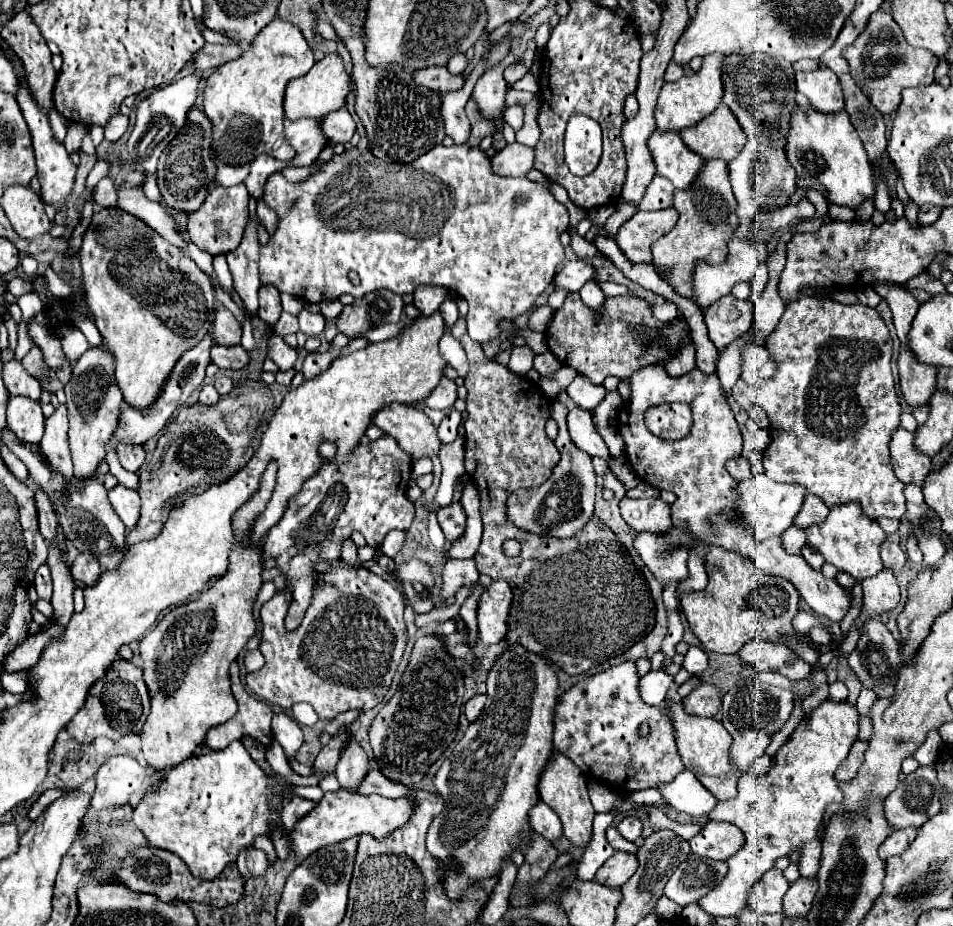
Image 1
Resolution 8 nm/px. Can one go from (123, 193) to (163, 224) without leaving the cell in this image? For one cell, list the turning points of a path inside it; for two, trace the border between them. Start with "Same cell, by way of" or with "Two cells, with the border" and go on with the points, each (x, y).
Same cell, by way of (142, 205)

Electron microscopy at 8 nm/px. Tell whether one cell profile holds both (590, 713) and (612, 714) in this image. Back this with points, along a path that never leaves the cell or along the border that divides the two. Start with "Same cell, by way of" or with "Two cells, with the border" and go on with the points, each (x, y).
Same cell, by way of (601, 715)

